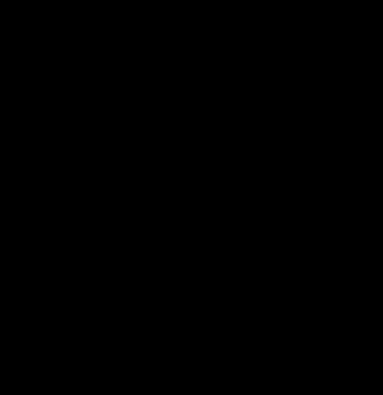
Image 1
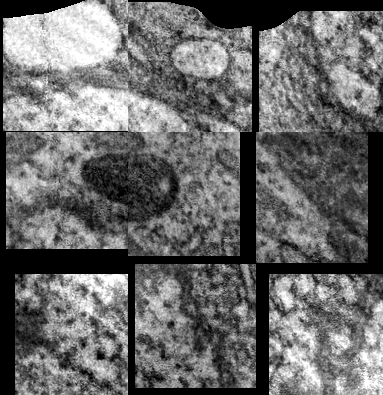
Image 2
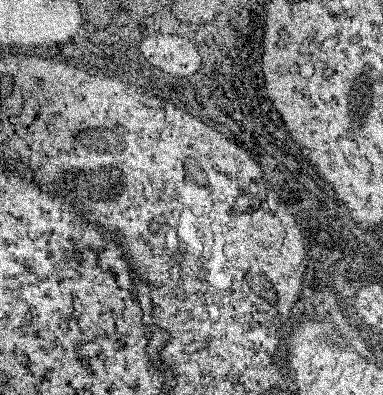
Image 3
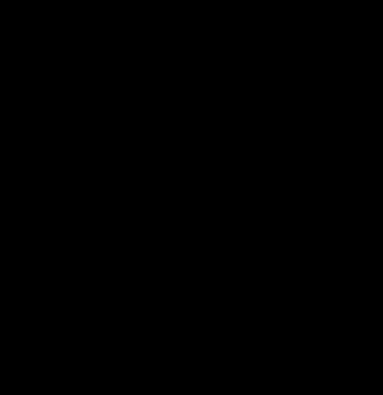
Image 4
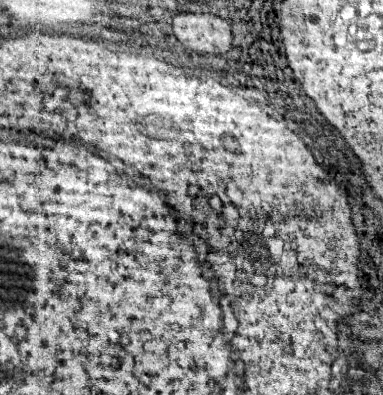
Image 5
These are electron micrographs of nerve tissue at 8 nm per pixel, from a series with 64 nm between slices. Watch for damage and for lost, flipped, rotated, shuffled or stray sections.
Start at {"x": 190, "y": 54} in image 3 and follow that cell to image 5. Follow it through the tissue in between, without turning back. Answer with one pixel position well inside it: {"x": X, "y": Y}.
{"x": 206, "y": 34}

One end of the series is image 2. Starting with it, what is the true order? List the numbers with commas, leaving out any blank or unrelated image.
2, 3, 5

